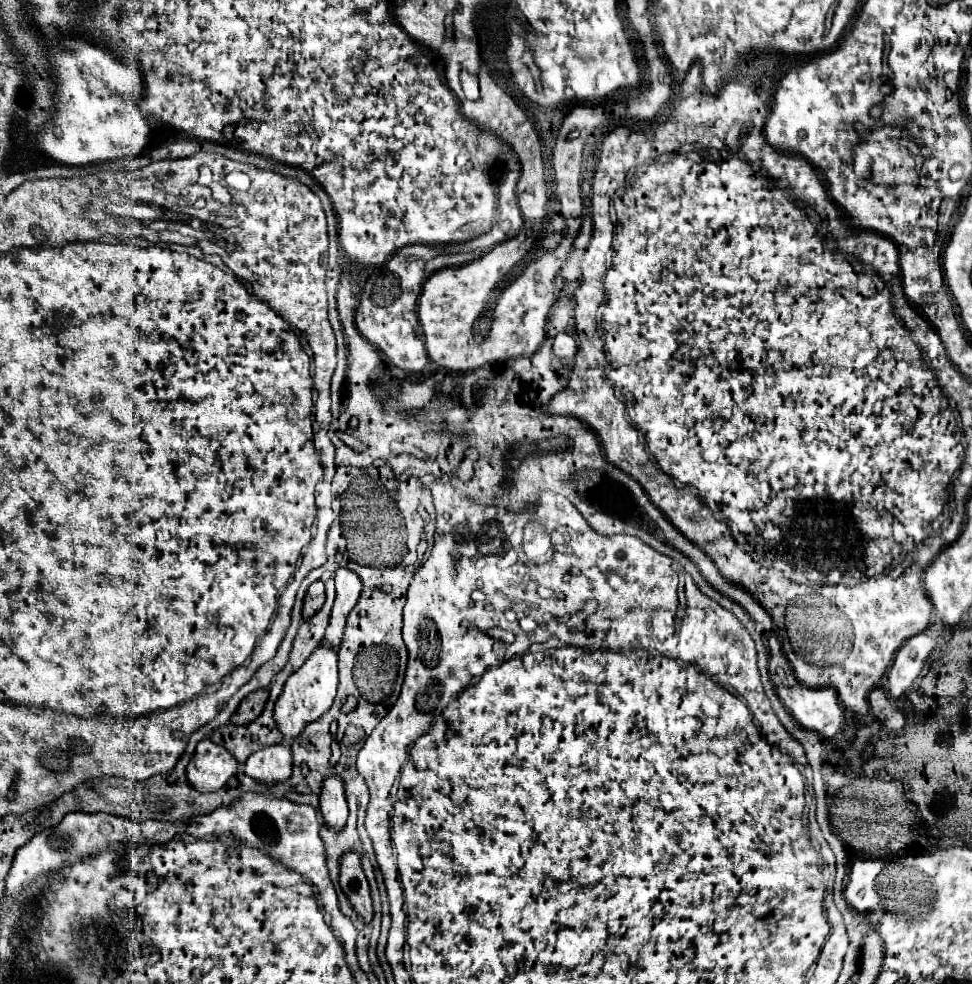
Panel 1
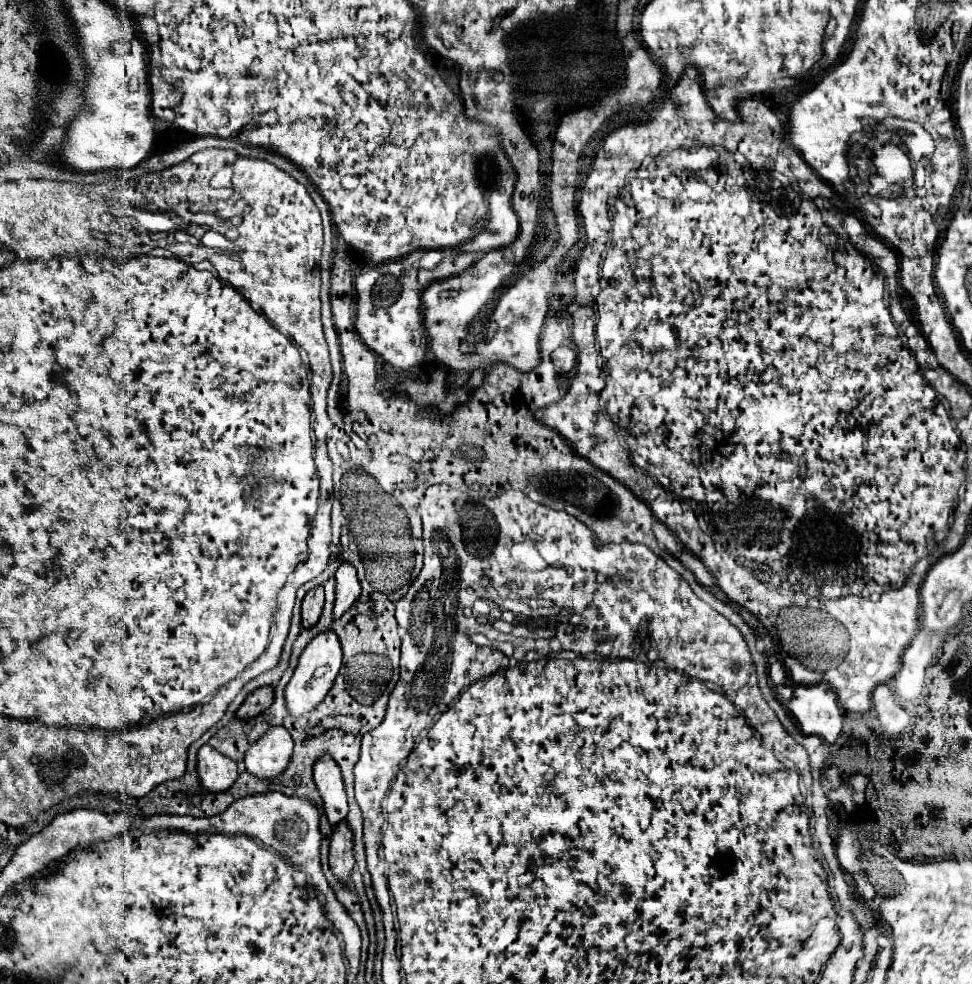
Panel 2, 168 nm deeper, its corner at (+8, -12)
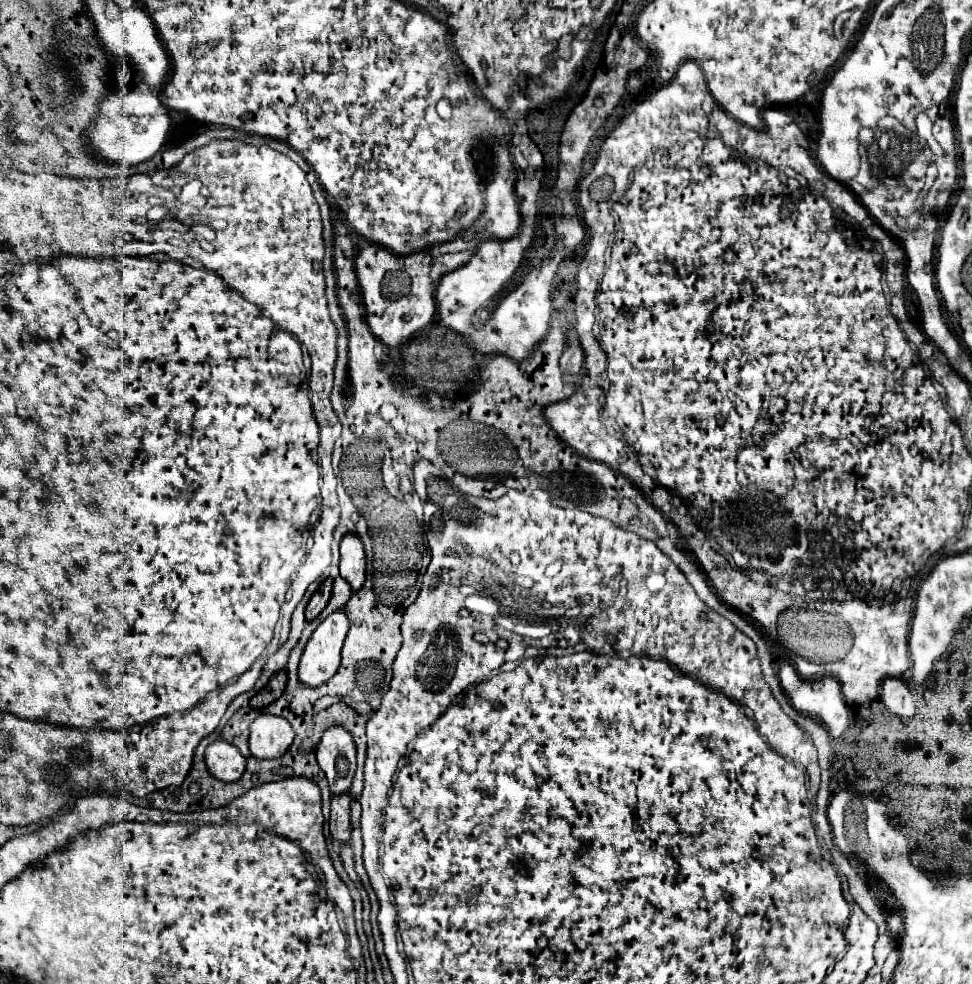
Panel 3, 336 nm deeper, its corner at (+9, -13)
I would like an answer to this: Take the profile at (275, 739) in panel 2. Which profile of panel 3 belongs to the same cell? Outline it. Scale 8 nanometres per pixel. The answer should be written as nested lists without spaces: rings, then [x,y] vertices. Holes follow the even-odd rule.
[[[258,715],[250,729],[250,755],[256,759],[278,759],[288,751],[294,729],[284,717]]]

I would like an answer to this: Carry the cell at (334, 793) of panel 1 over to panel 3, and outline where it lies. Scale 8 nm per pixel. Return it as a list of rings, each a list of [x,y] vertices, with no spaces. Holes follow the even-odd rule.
[[[342,727],[324,731],[324,737],[316,749],[316,761],[326,773],[332,795],[350,791],[356,771],[356,747],[348,731]]]

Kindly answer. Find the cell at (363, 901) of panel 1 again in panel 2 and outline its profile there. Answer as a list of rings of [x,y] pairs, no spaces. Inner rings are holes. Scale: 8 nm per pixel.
[[[341,820],[337,826],[333,826],[333,834],[331,834],[331,842],[329,842],[329,866],[343,882],[349,880],[349,872],[355,866],[353,834],[345,820]]]

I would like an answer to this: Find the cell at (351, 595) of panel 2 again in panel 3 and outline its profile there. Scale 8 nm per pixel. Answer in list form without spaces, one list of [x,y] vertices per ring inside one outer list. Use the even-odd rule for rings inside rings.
[[[346,535],[340,543],[340,575],[348,581],[352,591],[358,591],[366,579],[364,547],[354,535]]]

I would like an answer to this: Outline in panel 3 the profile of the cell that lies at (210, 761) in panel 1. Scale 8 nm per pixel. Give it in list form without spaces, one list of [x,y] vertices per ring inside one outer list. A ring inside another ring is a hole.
[[[220,737],[212,745],[208,745],[204,761],[210,775],[224,783],[238,781],[246,767],[246,757],[240,751],[236,751],[234,745],[226,743]]]

